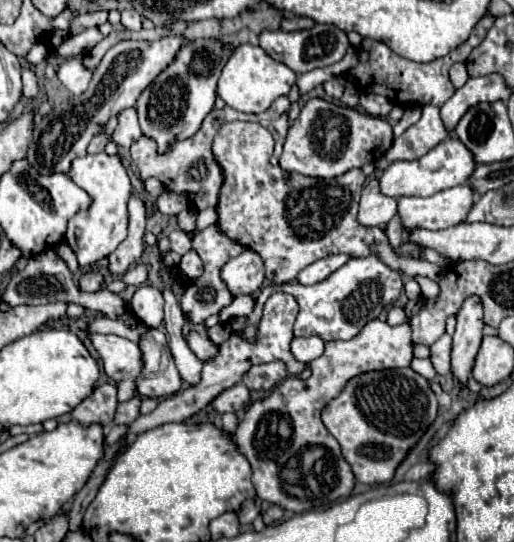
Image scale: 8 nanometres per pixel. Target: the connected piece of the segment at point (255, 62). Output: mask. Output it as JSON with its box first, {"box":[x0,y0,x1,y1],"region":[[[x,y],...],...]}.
{"box":[216,44,296,114],"region":[[[240,44],[222,68],[216,94],[234,110],[246,114],[260,114],[268,110],[278,96],[288,94],[294,82],[296,82],[296,74],[286,64],[270,58],[260,46]]]}

